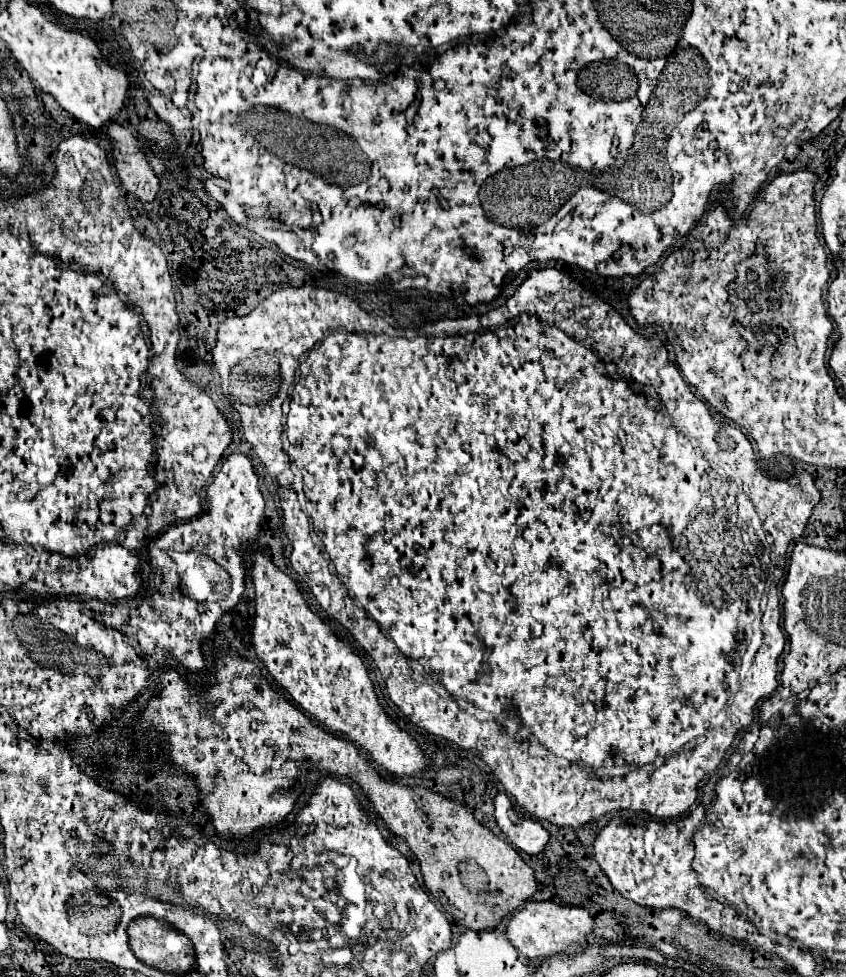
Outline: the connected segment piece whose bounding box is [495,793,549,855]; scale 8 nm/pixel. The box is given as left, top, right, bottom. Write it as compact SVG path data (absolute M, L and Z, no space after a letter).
M499 793L495 799L495 821L509 837L511 845L527 855L541 853L549 843L549 831L541 823L527 819L519 809L515 809L505 793Z

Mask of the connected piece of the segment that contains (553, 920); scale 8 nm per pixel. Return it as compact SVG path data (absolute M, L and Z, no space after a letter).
M527 901L523 909L511 915L507 923L507 937L513 941L523 957L553 957L561 953L573 953L577 947L585 947L587 935L595 923L583 907L561 907L549 901Z

